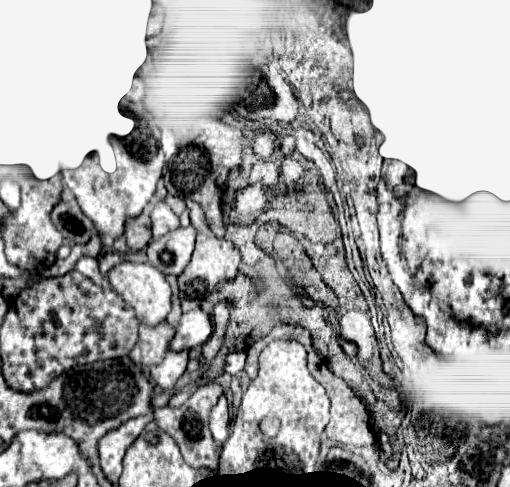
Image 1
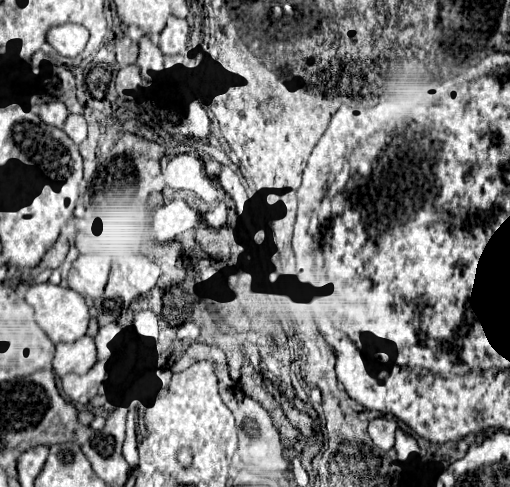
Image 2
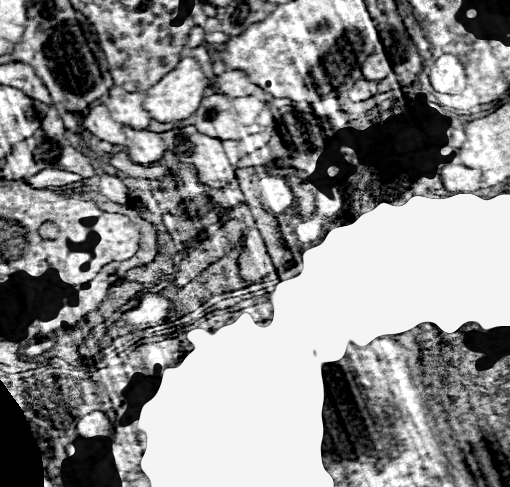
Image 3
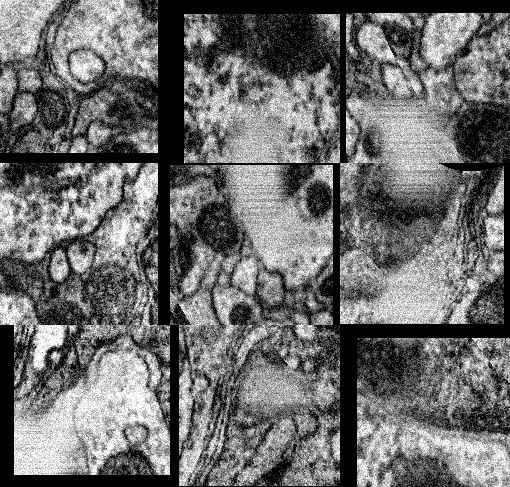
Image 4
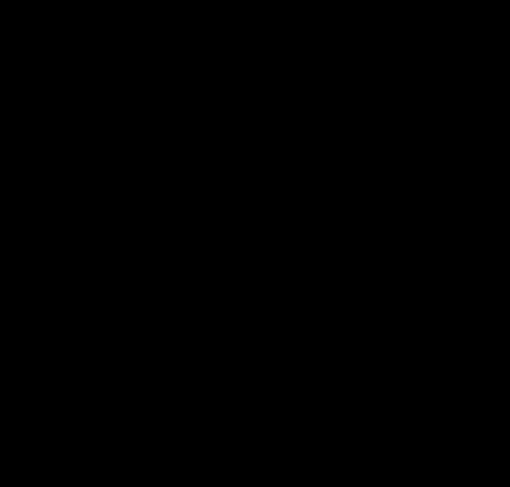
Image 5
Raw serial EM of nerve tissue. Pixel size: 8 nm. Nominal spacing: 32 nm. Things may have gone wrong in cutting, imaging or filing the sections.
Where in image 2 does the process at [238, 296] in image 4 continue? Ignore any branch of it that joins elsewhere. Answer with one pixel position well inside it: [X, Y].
[90, 275]

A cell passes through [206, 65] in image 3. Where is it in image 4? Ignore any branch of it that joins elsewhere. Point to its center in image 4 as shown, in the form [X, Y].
[300, 319]

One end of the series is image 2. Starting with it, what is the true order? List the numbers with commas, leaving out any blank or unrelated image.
2, 3, 1, 4

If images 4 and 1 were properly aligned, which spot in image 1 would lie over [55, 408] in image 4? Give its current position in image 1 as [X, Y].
[349, 397]

